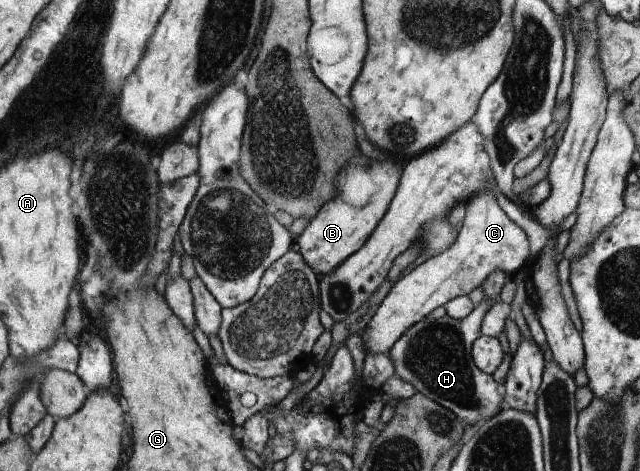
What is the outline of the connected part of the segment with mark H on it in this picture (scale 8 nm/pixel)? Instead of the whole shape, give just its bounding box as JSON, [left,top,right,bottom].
[388,299,505,427]

